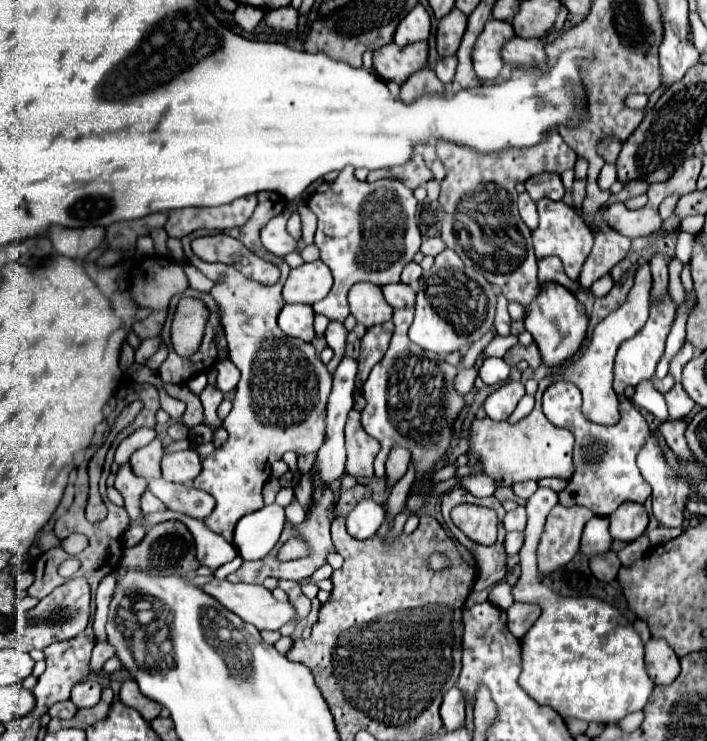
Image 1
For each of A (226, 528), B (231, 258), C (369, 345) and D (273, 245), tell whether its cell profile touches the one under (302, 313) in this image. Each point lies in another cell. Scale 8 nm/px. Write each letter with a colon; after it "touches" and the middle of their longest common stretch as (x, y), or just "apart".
A: touches (277, 321)
B: apart
C: apart
D: apart

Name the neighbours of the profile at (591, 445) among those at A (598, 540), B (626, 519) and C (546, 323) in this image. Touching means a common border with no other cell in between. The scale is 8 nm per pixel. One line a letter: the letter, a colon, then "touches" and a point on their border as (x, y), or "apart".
A: touches (600, 515)
B: touches (624, 502)
C: apart

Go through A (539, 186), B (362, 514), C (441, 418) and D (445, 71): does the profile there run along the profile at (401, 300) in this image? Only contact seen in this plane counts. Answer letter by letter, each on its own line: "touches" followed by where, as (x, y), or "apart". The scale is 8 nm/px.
A: apart
B: apart
C: touches (403, 307)
D: apart

